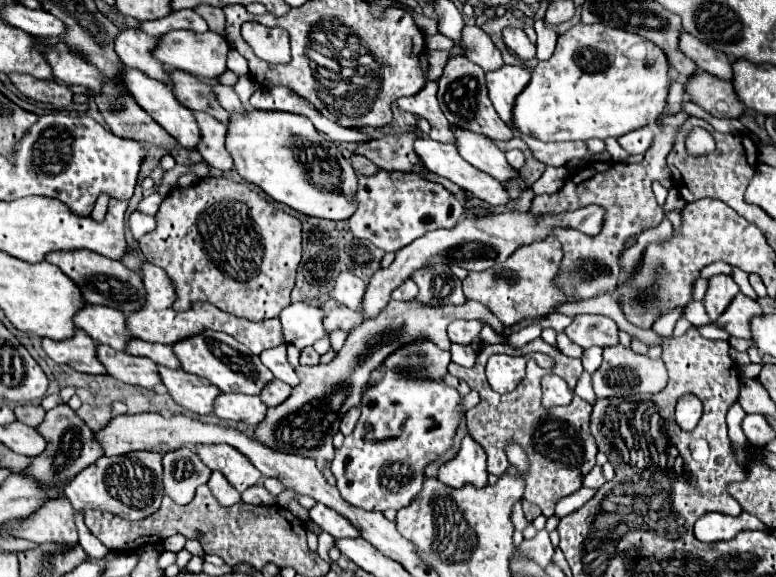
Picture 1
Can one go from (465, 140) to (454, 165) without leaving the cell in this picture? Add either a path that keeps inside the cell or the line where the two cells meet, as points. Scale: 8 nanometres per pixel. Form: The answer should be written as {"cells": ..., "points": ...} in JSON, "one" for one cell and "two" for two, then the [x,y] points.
{"cells":"two","points":[[455,143],[460,156],[464,160],[467,160],[478,170],[483,170],[486,174],[490,174],[490,176],[493,176],[502,183]]}

